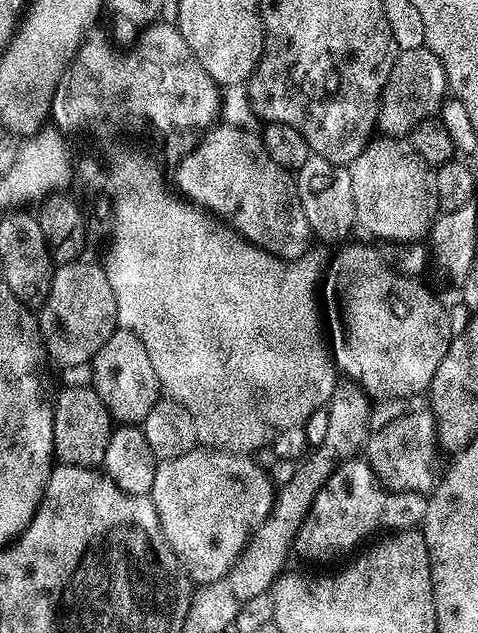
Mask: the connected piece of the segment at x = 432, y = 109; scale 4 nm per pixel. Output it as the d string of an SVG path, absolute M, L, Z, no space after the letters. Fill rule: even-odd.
M425 47L420 50L404 50L399 52L394 59L392 74L388 74L388 82L382 91L382 100L378 104L378 123L377 131L386 138L406 138L409 137L410 131L420 122L433 120L442 111L443 104L448 99L448 89L446 87L446 75L444 66L436 54L432 54L430 49Z

